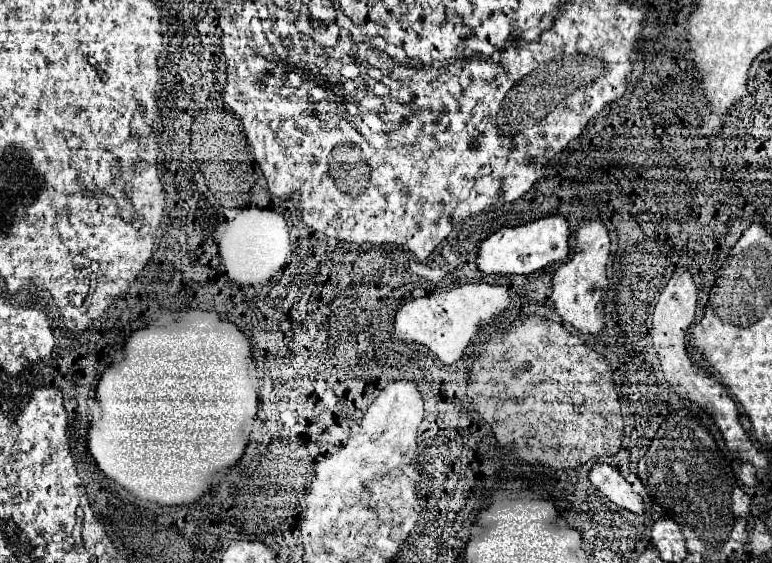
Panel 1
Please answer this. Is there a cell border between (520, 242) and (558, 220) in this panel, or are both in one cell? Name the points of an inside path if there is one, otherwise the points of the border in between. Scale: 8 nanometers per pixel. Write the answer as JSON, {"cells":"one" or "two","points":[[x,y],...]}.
{"cells":"one","points":[[538,227]]}

